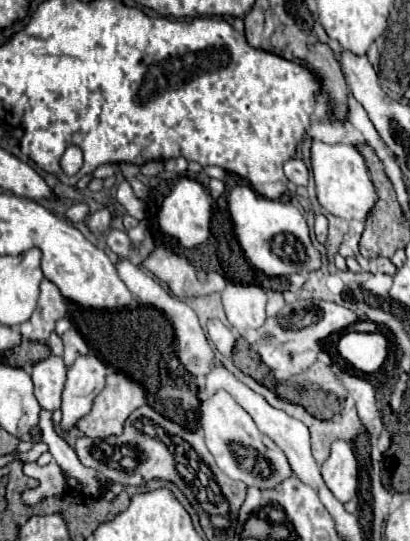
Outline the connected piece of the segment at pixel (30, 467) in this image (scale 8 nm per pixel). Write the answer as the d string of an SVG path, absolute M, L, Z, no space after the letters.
M55 460L49 462L47 466L39 466L37 462L25 462L23 472L25 472L25 476L31 476L31 478L39 480L37 488L27 490L23 494L25 504L37 504L39 500L43 500L47 496L63 494L69 488L69 484L67 484L61 468L55 464Z

